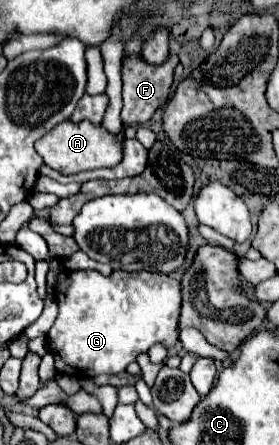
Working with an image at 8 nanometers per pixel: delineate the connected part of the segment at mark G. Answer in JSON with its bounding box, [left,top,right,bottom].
[48,269,180,375]

